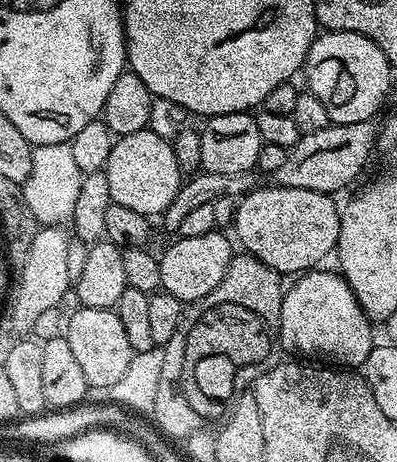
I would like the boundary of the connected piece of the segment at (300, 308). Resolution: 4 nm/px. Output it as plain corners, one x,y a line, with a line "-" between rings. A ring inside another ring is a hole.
315,267
299,276
294,286
282,295
282,310
276,322
276,333
290,349
327,357
327,362
342,367
365,366
368,355
376,344
370,328
372,322
362,310
352,287
341,272
329,273
326,267

